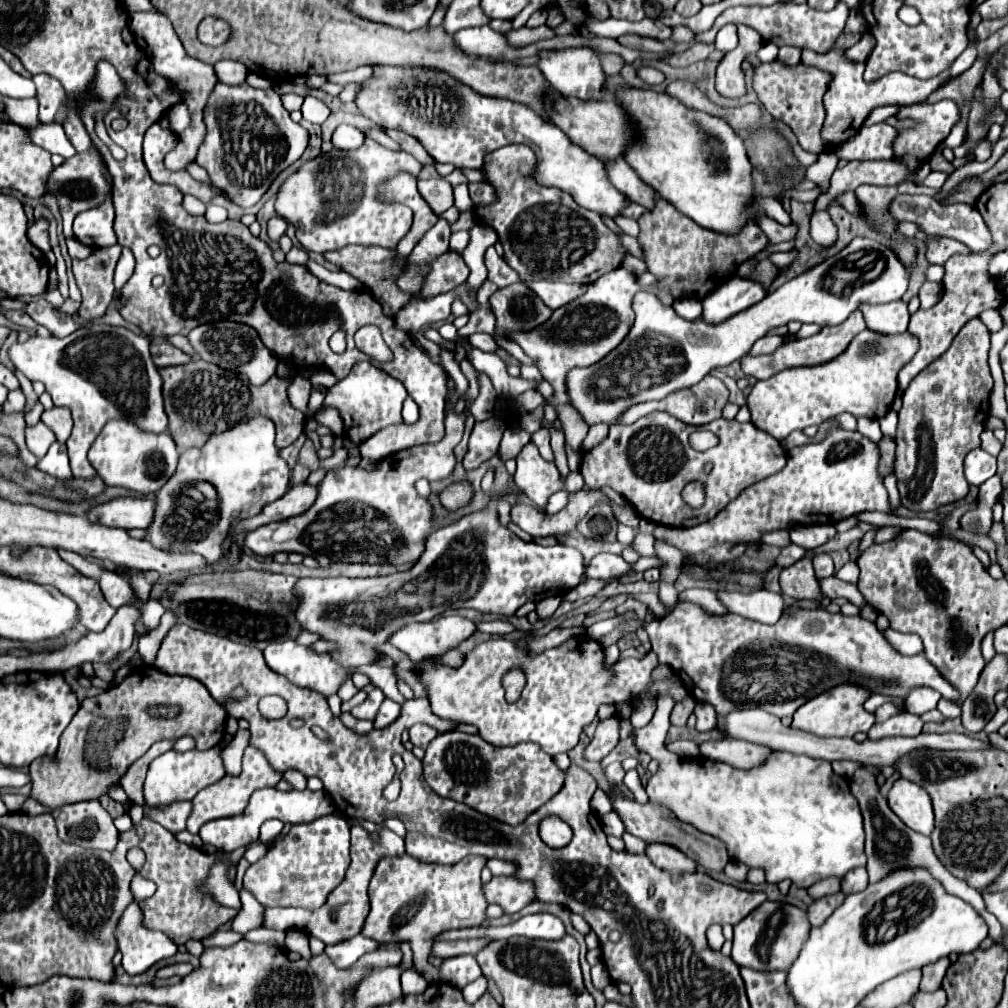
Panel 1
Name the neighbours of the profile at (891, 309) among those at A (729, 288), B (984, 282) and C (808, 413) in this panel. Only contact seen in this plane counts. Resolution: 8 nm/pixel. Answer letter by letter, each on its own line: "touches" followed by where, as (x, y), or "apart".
A: apart
B: touches (908, 322)
C: touches (883, 334)

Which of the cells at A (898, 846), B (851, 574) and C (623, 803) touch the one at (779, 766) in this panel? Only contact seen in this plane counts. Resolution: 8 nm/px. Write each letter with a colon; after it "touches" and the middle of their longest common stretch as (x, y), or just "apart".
A: touches (862, 820)
B: apart
C: touches (693, 825)

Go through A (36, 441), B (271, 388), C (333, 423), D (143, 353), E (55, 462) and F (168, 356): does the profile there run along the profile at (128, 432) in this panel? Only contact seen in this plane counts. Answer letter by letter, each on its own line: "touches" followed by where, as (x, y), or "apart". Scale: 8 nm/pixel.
A: apart
B: touches (174, 441)
C: apart
D: touches (103, 428)
E: apart
F: apart

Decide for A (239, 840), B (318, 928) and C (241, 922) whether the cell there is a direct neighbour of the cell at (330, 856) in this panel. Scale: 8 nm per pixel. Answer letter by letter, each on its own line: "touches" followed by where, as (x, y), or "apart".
A: touches (314, 819)
B: touches (330, 891)
C: touches (254, 896)

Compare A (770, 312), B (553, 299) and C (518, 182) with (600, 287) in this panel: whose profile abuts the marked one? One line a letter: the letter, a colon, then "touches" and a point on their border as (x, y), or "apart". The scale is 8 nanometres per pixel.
A: touches (607, 354)
B: touches (572, 299)
C: touches (603, 274)

